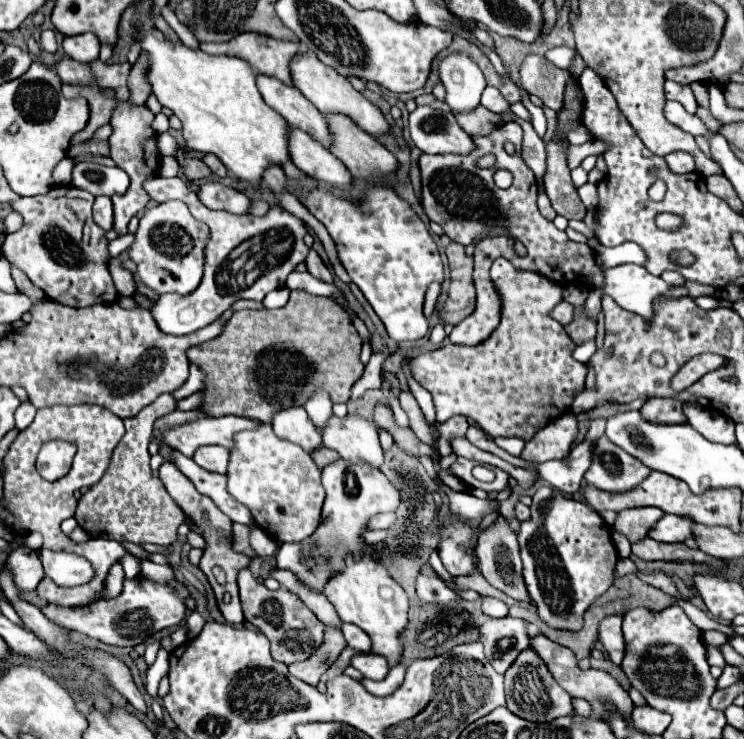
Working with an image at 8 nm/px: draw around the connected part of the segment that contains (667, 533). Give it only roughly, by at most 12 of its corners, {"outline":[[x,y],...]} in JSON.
{"outline":[[666,514],[648,530],[660,542],[692,536],[690,518]]}

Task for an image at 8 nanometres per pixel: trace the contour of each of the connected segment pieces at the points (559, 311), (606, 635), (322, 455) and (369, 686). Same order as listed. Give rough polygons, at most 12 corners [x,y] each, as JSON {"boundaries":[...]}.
{"boundaries":[[[564,300],[550,312],[556,322],[572,322],[572,308]],[[622,616],[600,622],[598,640],[620,666],[626,650]],[[322,446],[312,452],[318,468],[338,460],[334,450]],[[400,662],[384,680],[364,678],[374,696],[388,696],[404,682],[406,664]]]}

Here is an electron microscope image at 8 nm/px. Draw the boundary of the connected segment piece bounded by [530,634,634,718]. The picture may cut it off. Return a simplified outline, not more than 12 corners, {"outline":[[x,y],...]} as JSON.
{"outline":[[542,634],[530,648],[570,696],[592,704],[604,702],[624,718],[632,714],[628,692],[606,672],[580,670],[572,650]]}

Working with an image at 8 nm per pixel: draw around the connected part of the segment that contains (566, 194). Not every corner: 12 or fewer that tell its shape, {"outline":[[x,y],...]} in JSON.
{"outline":[[546,146],[546,194],[556,214],[584,220],[586,206],[572,184],[566,148]]}

